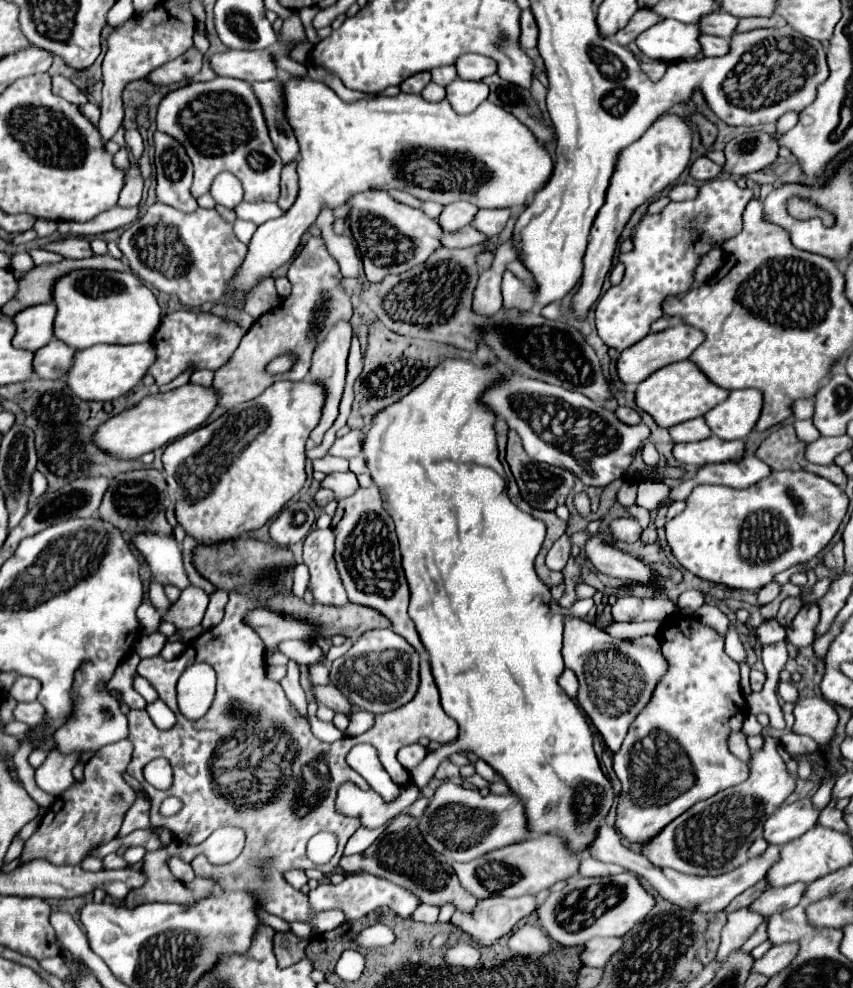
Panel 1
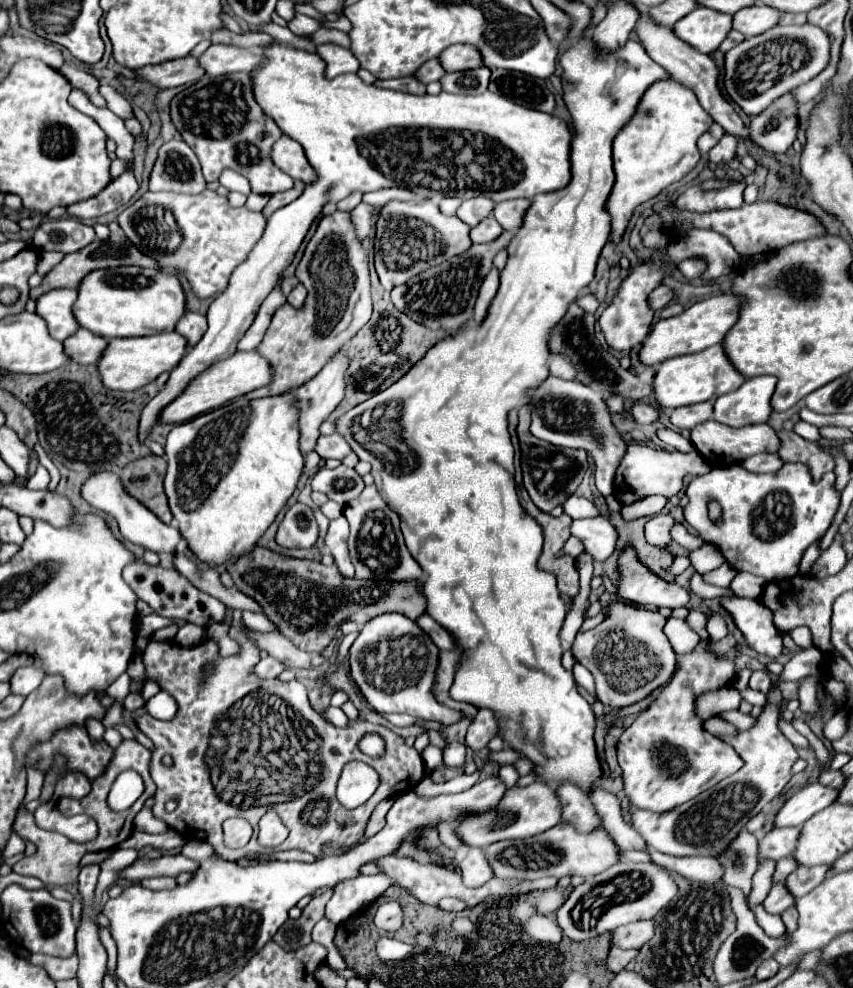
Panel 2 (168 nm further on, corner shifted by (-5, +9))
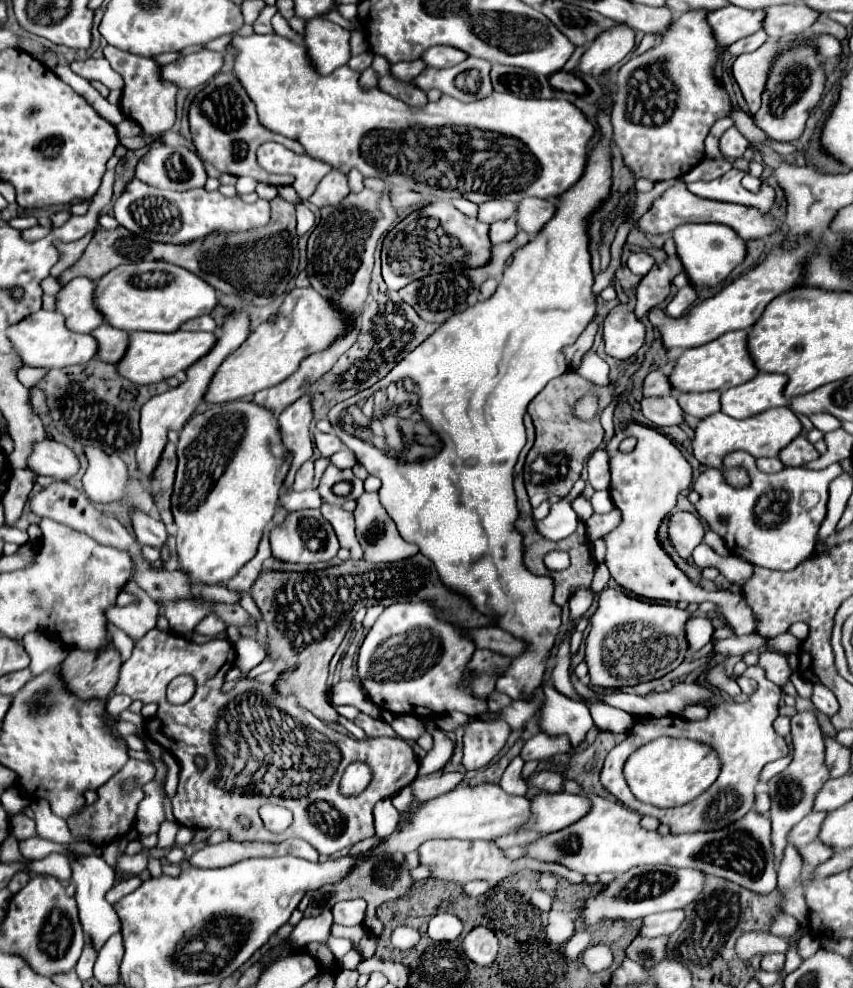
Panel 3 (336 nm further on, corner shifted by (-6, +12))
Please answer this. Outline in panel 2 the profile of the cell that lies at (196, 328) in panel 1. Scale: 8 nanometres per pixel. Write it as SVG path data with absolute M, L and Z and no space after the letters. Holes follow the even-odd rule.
M187 311L187 313L177 321L175 331L187 339L187 345L189 345L189 347L193 347L193 345L203 337L207 327L206 315L195 313L195 311Z

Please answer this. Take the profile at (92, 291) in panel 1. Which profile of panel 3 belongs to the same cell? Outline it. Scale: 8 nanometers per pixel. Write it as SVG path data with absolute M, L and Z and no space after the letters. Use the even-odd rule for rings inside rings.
M138 262L126 264L108 272L98 282L96 304L102 308L106 322L126 332L174 332L184 322L210 314L218 304L216 290L192 272L168 262Z

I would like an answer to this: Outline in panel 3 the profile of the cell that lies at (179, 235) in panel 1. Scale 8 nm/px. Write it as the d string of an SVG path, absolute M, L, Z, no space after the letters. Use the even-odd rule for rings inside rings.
M134 178L126 184L126 190L116 200L114 216L120 226L146 240L184 244L186 240L196 240L198 236L206 236L210 232L242 232L266 226L270 220L270 204L268 200L256 200L254 204L246 204L240 200L240 196L226 198L218 190L206 192L204 188L186 192L158 190Z

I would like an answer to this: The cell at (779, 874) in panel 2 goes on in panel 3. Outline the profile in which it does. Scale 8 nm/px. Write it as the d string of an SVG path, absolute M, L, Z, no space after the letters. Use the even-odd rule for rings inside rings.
M812 842L804 848L800 848L800 854L806 860L806 864L810 864L814 868L814 866L826 862L834 854L834 850L830 846L826 846L824 842Z

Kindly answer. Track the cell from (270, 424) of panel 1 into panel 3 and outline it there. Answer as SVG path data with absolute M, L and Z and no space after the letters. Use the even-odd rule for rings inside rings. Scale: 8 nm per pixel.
M244 400L226 402L202 414L194 414L180 432L176 452L178 470L172 514L178 526L176 554L180 570L190 576L190 584L222 584L234 578L238 570L256 556L258 542L272 522L290 460L286 460L286 452L282 452L282 444L278 444L278 426L272 412Z

